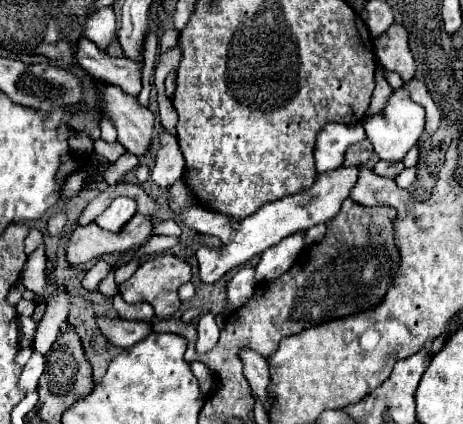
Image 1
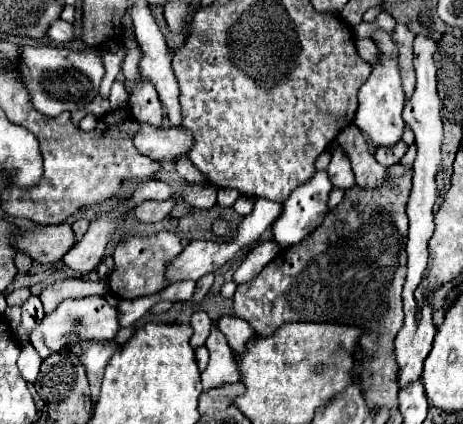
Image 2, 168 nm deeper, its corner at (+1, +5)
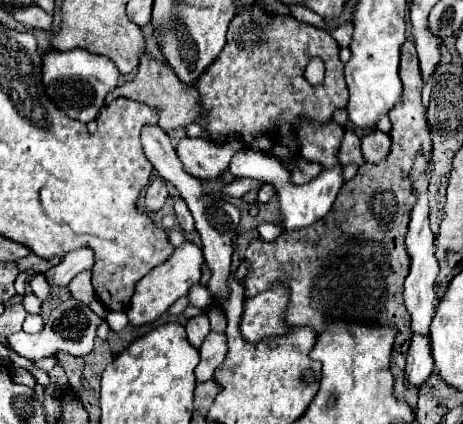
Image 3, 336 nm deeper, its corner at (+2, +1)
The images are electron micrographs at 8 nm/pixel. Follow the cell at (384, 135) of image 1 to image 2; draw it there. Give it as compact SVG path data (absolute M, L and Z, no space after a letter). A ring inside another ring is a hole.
M377 31L373 35L373 41L377 43L379 51L381 51L381 63L377 67L373 67L373 73L369 75L367 83L359 89L359 109L355 113L355 125L369 135L369 139L377 145L377 147L393 147L401 141L403 131L405 131L405 121L401 117L403 107L405 107L405 91L401 87L401 77L397 71L397 49L395 43L391 41L391 33L383 33Z

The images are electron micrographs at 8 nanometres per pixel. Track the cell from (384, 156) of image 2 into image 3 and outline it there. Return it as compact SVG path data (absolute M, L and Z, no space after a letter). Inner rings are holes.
M378 129L362 137L362 155L370 163L378 163L390 153L390 137Z

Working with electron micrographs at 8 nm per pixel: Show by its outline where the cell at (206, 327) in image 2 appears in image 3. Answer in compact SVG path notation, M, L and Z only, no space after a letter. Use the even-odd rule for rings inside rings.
M196 315L186 323L186 333L188 333L188 341L198 349L202 345L202 341L206 339L206 335L210 333L210 321L206 315Z

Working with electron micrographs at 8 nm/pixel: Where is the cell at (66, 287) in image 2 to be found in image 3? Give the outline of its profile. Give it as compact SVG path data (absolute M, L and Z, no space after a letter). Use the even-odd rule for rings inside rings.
M34 273L34 275L30 277L28 285L30 285L30 289L32 289L40 299L42 299L42 303L48 303L48 301L50 301L50 285L46 283L44 275Z

